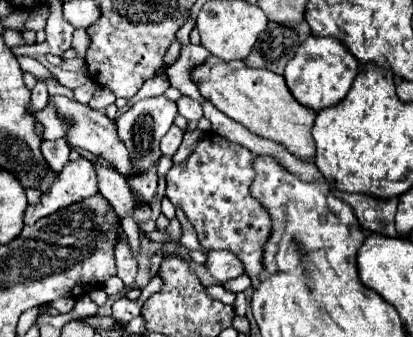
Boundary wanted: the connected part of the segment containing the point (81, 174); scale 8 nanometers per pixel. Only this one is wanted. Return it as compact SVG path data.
M80 156L74 162L68 162L62 172L60 180L50 188L48 196L40 198L38 206L28 206L24 214L24 224L32 226L38 218L48 216L72 202L78 202L80 198L88 198L98 192L98 176L94 164Z

